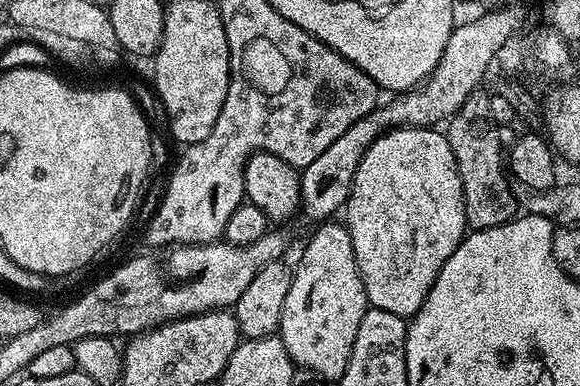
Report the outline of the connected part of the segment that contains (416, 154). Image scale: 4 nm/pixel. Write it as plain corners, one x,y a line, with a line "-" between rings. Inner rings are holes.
394,127
392,131
387,131
377,138
367,149
363,161
359,161
359,169
355,169
355,181
351,185
349,200
346,201
343,208
343,219
351,233
351,245
355,249
355,261
361,274
365,295
369,298
369,307
387,309
387,313
395,313
404,320
417,314
417,310
423,305
431,285
435,285
435,277
439,277
447,257
451,257
451,253
455,253
455,249
467,234
463,185
459,177
459,169
455,165
455,153
451,153
448,134
441,132
440,135
437,131
440,130
433,127

